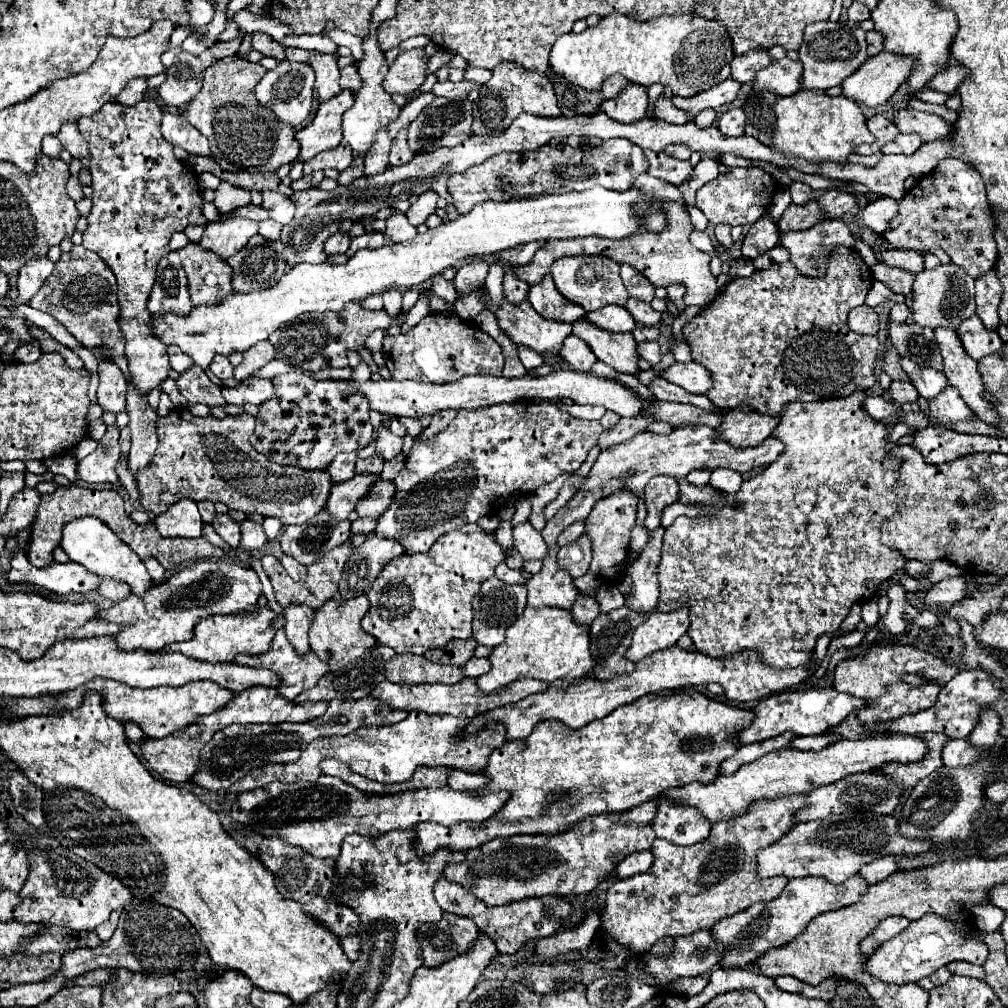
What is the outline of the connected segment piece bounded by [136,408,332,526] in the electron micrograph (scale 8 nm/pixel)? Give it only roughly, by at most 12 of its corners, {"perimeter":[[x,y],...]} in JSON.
{"perimeter":[[254,416],[158,418],[136,476],[146,512],[176,500],[306,524],[326,470],[248,442]]}

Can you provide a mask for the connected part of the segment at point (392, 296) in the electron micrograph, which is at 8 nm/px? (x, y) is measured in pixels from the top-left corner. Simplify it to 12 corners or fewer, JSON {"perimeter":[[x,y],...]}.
{"perimeter":[[402,292],[382,294],[384,310],[394,318],[402,310]]}

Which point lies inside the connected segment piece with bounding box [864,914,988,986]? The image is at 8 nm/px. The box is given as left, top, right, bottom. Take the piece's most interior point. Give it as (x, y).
(931, 941)

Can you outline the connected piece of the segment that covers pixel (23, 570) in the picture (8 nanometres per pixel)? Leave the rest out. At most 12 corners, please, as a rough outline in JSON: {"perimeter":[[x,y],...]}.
{"perimeter":[[16,538],[12,556],[10,585],[25,581],[62,598],[92,592],[96,574],[76,562],[34,568]]}

